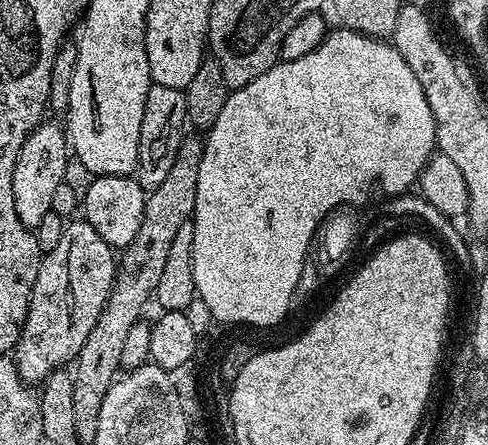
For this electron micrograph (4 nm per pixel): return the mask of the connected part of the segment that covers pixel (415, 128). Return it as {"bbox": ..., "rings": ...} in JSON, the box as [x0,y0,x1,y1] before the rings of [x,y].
{"bbox":[192,28,436,328],"rings":[[[345,28],[331,29],[322,43],[308,56],[291,62],[279,61],[268,72],[256,76],[246,86],[227,93],[226,103],[220,116],[208,130],[204,138],[205,150],[199,166],[199,183],[196,187],[196,202],[192,221],[194,224],[194,288],[197,297],[208,304],[212,316],[219,323],[239,322],[242,326],[264,326],[271,328],[275,319],[283,319],[291,313],[290,301],[295,301],[294,278],[297,277],[296,264],[299,262],[304,244],[309,239],[310,229],[315,224],[327,221],[337,206],[362,206],[370,194],[397,196],[407,193],[422,175],[422,169],[430,161],[436,150],[434,117],[432,108],[416,80],[416,72],[400,56],[400,52],[386,40],[369,38]]]}

